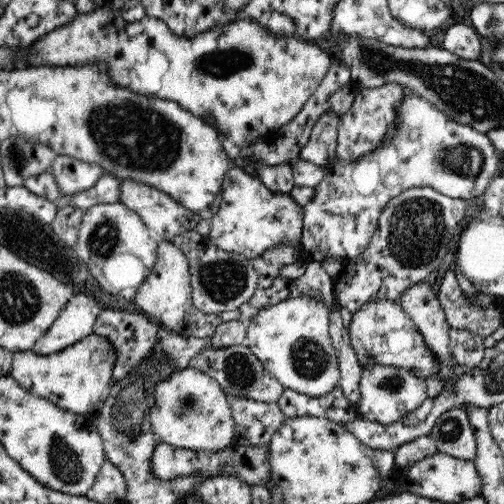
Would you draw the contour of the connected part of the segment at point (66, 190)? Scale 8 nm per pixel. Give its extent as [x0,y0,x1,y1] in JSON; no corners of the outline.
[51,154,106,196]

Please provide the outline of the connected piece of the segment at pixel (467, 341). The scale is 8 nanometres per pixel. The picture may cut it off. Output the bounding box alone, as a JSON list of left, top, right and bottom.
[449,329,486,372]

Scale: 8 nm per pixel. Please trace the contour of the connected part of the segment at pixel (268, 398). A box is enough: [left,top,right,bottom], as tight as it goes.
[189,346,285,403]

